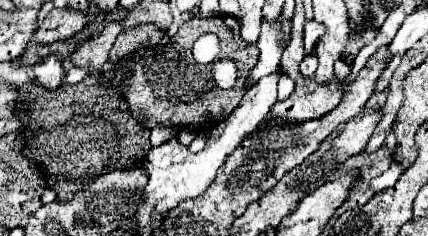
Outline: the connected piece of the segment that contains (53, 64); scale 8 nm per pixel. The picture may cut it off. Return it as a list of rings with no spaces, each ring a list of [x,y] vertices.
[[[50,55],[50,57],[42,59],[40,63],[36,63],[34,65],[34,77],[36,77],[38,85],[42,85],[44,89],[56,89],[64,77],[64,69],[62,69],[60,59]]]

